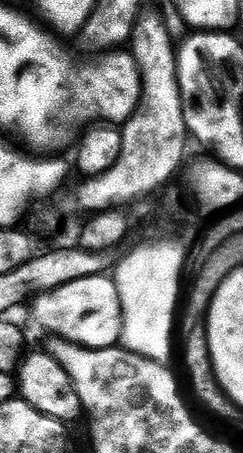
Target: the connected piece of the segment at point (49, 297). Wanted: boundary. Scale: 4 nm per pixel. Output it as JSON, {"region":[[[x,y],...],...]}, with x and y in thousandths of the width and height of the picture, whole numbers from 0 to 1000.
{"region":[[[457,607],[321,614],[321,623],[288,623],[239,640],[144,656],[140,671],[152,693],[181,704],[181,715],[214,731],[218,744],[280,751],[292,759],[329,759],[342,768],[469,768],[498,757],[510,737],[510,695],[486,658],[477,620]]]}

